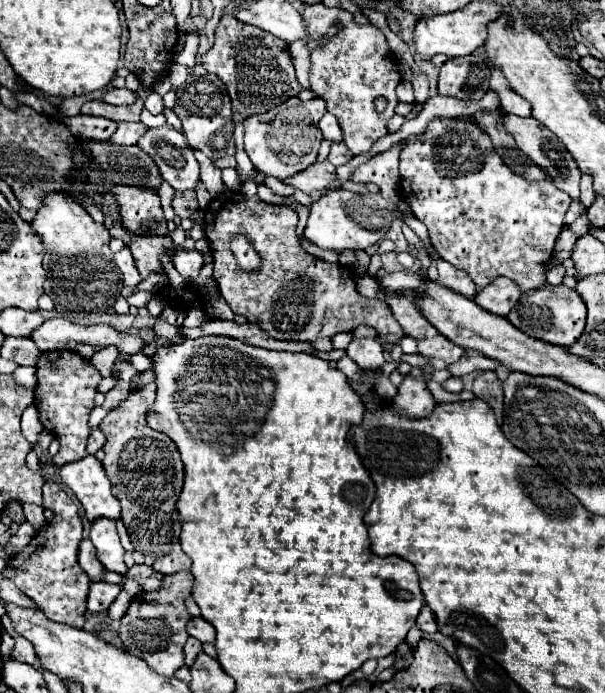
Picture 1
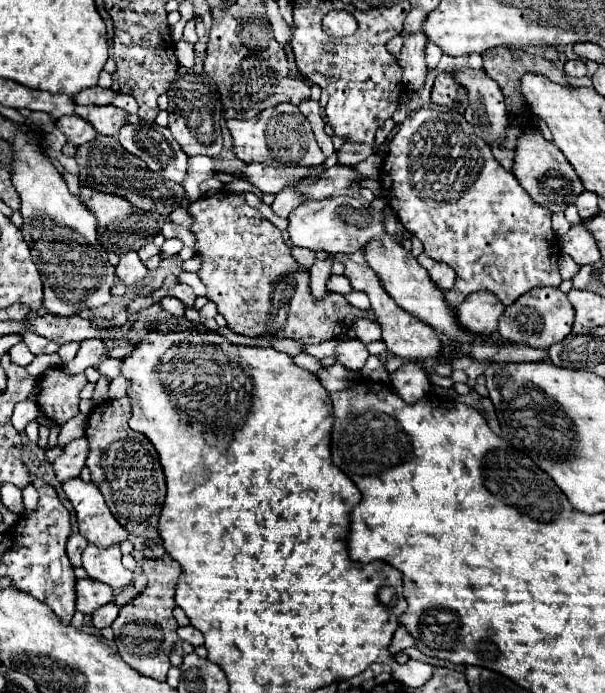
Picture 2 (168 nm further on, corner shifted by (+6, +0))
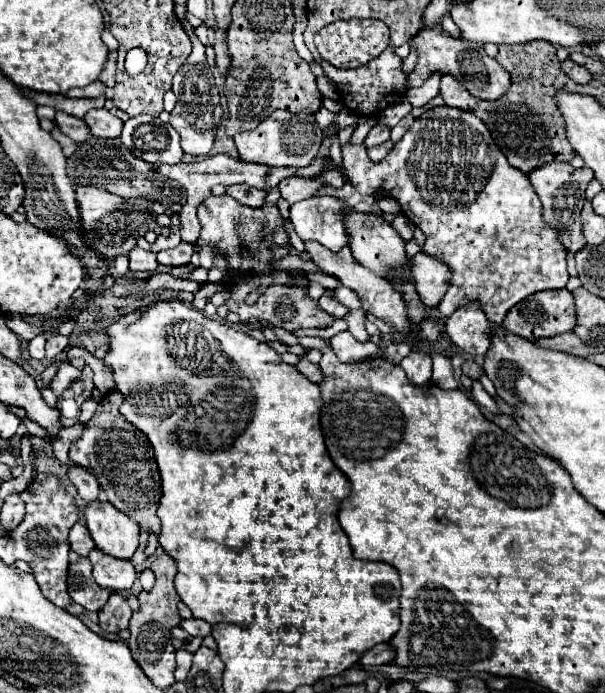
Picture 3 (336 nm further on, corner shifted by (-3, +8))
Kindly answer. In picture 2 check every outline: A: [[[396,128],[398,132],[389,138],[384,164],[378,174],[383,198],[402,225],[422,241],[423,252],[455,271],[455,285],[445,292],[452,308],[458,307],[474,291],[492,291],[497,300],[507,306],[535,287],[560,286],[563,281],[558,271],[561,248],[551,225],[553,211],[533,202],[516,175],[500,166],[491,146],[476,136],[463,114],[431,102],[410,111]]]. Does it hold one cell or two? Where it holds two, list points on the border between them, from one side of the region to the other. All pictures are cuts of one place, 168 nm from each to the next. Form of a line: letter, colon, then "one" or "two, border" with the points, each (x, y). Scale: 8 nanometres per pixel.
A: one

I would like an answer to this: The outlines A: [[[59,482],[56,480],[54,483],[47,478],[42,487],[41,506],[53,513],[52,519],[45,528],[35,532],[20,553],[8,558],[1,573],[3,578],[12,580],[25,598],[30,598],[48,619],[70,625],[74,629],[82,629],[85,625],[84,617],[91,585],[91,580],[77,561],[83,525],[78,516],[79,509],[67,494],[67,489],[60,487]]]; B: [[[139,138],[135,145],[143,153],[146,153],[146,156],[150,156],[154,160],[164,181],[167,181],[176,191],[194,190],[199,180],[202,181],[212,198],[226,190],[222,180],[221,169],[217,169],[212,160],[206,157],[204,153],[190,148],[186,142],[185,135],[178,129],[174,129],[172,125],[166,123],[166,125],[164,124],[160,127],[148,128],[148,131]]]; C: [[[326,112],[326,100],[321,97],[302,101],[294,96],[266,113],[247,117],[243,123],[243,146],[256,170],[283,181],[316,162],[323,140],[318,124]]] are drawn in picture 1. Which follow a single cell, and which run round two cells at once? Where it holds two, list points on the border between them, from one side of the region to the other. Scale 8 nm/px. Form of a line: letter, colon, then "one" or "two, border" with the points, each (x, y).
A: one
B: two, border (193, 150), (199, 165), (199, 179)
C: one

